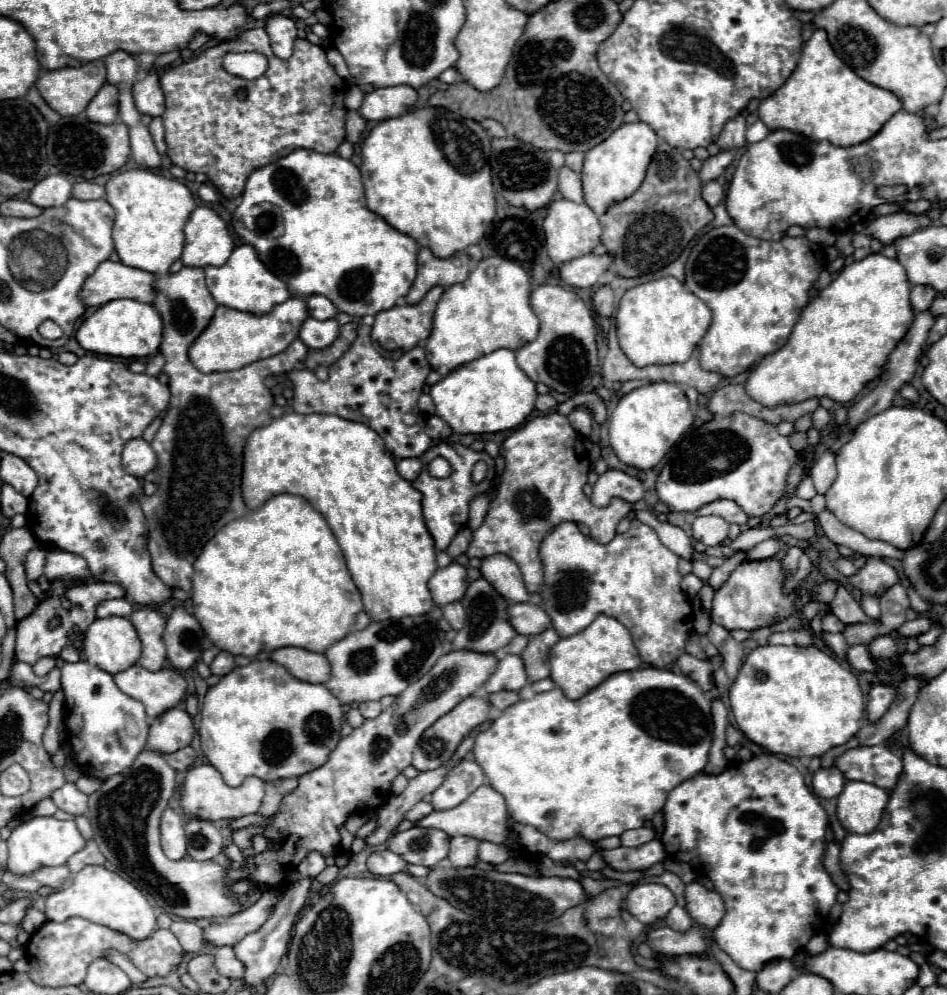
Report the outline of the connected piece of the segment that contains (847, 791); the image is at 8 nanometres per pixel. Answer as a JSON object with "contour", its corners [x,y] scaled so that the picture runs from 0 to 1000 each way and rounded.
{"contour":[[[894,785],[884,803],[884,821],[897,837],[920,837],[926,833],[939,797],[911,785]]]}

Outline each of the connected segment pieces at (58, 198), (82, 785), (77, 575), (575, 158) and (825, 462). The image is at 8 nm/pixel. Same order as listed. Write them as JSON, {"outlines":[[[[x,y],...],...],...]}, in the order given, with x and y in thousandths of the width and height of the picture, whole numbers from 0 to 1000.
{"outlines":[[[[50,176],[31,194],[31,202],[39,208],[60,208],[75,200],[77,186],[67,176]]],[[[86,779],[79,789],[81,789],[81,793],[88,795],[90,799],[96,799],[96,797],[100,797],[100,795],[107,791],[107,785],[100,783],[100,781],[96,781],[96,779]]],[[[50,550],[48,580],[52,584],[56,584],[56,582],[86,584],[86,582],[94,580],[94,572],[92,572],[92,566],[88,564],[88,560],[73,556],[73,554],[67,554],[67,552]]],[[[599,154],[597,156],[597,166],[601,168],[601,170],[605,170],[607,174],[614,174],[614,170],[616,170],[616,154]]],[[[875,453],[865,455],[861,459],[861,465],[859,465],[856,473],[854,473],[854,479],[859,481],[859,487],[861,487],[863,495],[869,497],[878,489],[878,485],[882,483],[882,479],[884,479],[884,473],[882,473],[882,457],[875,455]]]]}

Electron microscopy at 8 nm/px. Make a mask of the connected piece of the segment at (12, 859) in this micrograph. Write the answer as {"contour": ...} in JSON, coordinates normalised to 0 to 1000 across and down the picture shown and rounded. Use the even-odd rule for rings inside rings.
{"contour":[[[35,821],[33,825],[24,825],[20,827],[12,841],[7,843],[7,851],[10,851],[10,865],[7,865],[7,873],[12,877],[35,877],[41,871],[50,871],[50,869],[69,869],[71,863],[81,857],[83,853],[90,851],[90,843],[86,841],[81,829],[77,823],[71,825],[62,825],[58,821]]]}

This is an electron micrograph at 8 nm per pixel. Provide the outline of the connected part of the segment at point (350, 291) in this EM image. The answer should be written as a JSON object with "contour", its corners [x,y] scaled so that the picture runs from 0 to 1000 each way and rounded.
{"contour":[[[314,150],[278,170],[269,170],[261,180],[244,226],[257,244],[269,248],[278,266],[303,284],[309,298],[343,296],[356,313],[371,319],[398,317],[400,313],[413,311],[430,296],[438,282],[440,242],[421,234],[388,210],[379,170],[358,156]]]}

